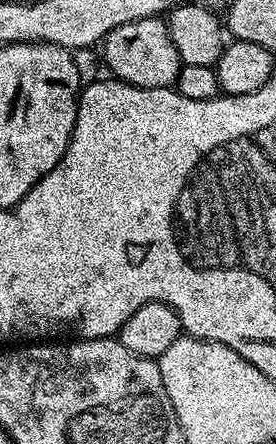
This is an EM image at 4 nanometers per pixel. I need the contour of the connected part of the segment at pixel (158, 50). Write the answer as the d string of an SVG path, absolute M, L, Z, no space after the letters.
M155 16L127 22L127 26L111 30L103 41L103 64L113 71L110 73L116 79L140 88L173 88L182 65L179 50L171 40L168 23Z

